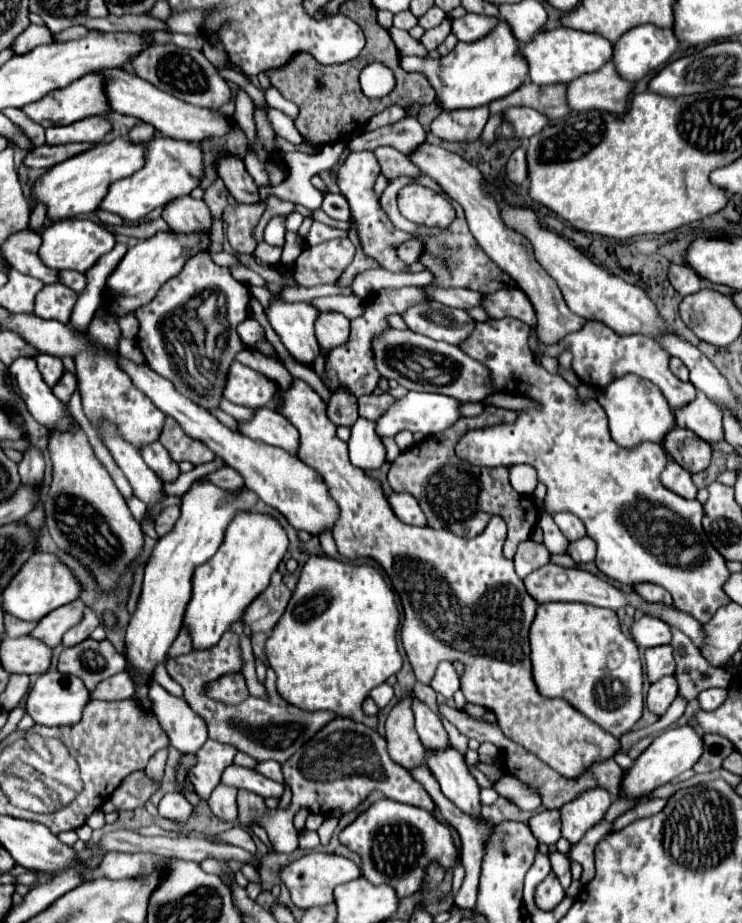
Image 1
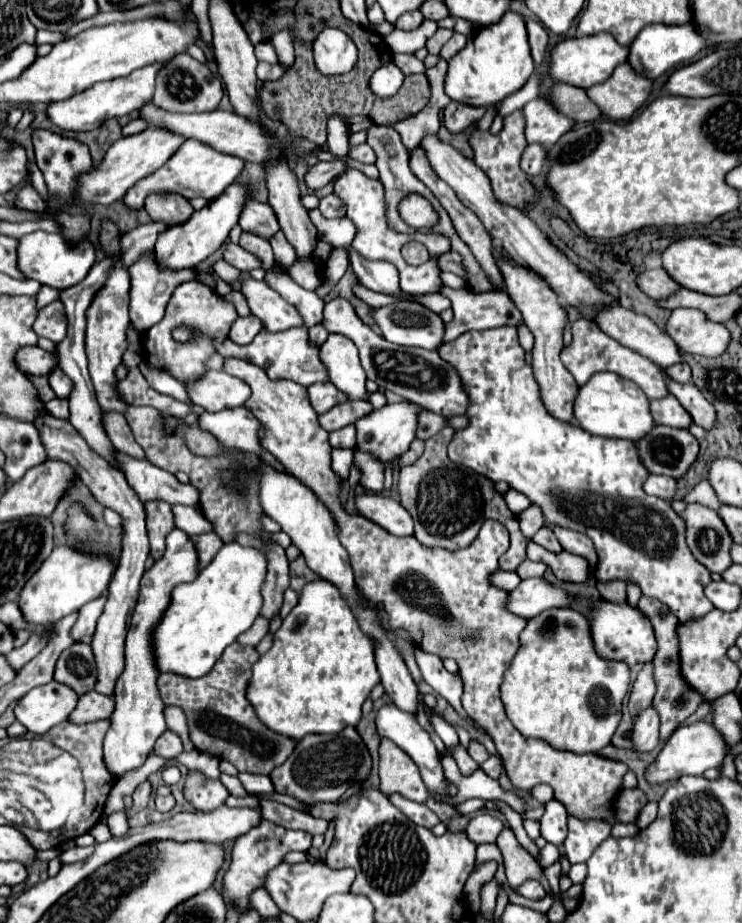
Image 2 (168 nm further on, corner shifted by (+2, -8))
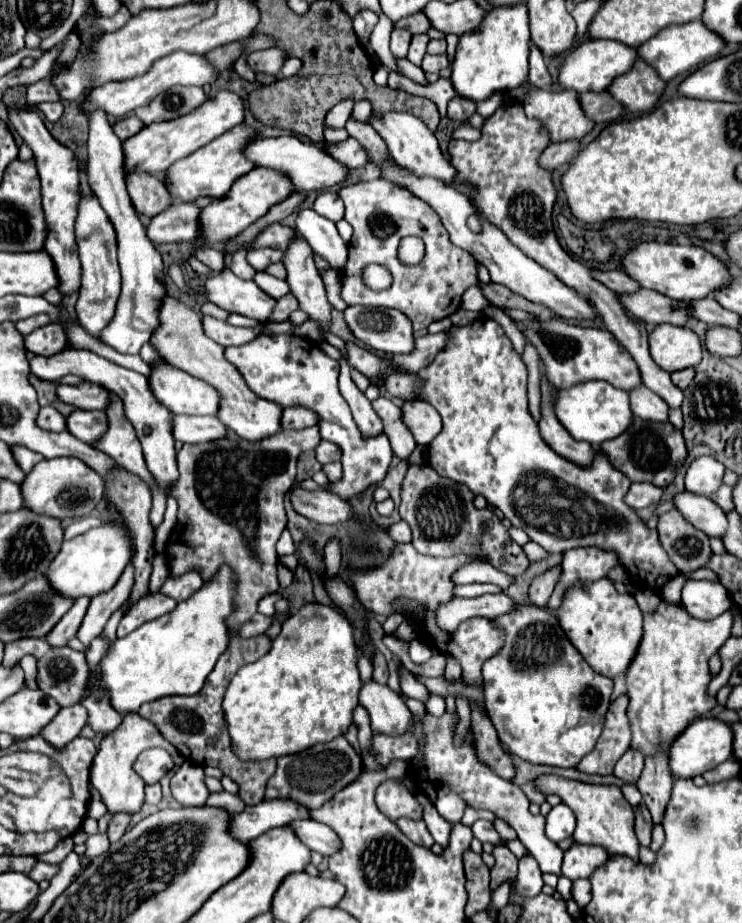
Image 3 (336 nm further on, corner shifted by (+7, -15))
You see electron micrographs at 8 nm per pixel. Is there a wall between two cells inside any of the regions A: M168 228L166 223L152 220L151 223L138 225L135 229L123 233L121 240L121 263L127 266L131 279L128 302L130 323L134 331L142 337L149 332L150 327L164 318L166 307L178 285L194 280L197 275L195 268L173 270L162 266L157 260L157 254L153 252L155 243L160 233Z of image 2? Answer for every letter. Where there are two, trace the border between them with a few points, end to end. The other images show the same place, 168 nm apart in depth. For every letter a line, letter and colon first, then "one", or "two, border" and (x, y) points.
A: two, border (152, 250), (149, 249), (143, 252), (135, 261), (127, 266)

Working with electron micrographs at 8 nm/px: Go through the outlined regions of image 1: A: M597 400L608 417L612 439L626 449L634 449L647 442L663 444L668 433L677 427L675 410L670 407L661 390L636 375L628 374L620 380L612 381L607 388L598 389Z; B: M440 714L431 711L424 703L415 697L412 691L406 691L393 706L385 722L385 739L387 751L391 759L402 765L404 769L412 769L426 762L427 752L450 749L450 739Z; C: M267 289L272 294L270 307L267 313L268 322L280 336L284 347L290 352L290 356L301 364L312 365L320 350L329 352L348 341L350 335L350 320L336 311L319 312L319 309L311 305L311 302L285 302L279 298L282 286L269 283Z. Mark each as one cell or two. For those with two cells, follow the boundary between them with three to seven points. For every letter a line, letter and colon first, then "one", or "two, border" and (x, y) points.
A: one
B: two, border (414, 696), (411, 706), (414, 727), (420, 744), (426, 752)
C: two, border (319, 312), (314, 322), (314, 333), (321, 349)

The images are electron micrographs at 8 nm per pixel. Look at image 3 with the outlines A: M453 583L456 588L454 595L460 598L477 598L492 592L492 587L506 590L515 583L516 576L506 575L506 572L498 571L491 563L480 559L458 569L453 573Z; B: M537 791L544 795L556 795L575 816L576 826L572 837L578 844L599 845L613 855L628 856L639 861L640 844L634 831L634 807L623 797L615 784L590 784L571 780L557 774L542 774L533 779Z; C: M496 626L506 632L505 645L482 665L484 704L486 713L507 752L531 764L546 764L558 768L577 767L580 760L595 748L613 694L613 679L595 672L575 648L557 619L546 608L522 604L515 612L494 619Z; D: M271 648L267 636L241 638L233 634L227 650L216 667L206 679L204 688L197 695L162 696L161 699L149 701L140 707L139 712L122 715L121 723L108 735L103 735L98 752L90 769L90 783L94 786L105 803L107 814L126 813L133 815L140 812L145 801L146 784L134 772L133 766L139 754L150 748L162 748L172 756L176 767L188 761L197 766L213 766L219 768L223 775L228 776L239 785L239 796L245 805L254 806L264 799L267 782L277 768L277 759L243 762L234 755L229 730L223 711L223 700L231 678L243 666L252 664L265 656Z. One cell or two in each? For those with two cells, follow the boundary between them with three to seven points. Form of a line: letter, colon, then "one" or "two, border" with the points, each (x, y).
A: two, border (456, 585), (471, 582), (488, 582), (492, 586)
B: one
C: one
D: two, border (139, 712), (156, 725), (160, 733), (186, 760)

